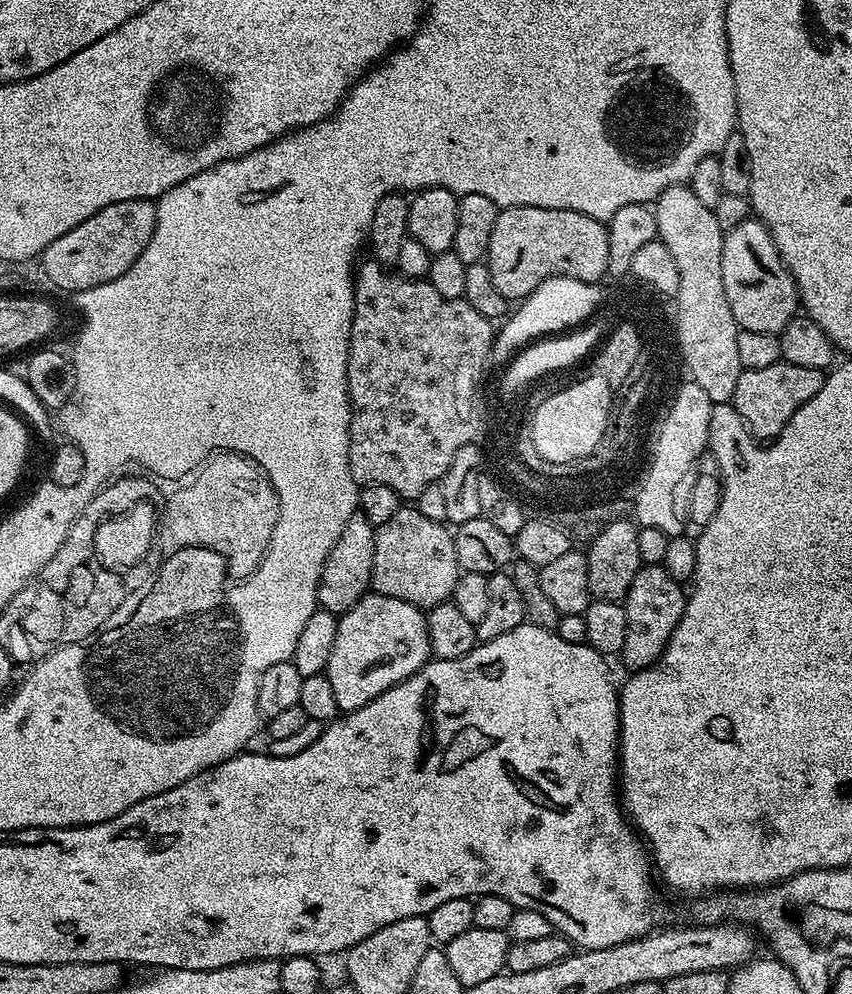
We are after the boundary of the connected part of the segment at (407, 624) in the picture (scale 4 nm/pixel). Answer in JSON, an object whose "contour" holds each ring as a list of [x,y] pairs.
{"contour":[[[364,595],[349,612],[343,613],[338,619],[338,634],[334,637],[334,651],[330,653],[326,673],[330,678],[330,686],[334,686],[334,698],[338,698],[341,713],[366,706],[386,690],[410,678],[428,663],[431,651],[428,621],[421,609],[415,608],[410,602],[402,602],[402,598]]]}

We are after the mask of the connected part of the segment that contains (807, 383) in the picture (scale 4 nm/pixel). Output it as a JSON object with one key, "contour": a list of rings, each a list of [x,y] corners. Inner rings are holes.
{"contour":[[[783,362],[774,366],[766,366],[766,370],[741,371],[738,378],[738,386],[734,386],[734,394],[731,398],[731,405],[736,413],[744,420],[744,426],[752,433],[753,437],[760,442],[768,442],[779,436],[794,418],[794,414],[818,390],[822,390],[825,373],[818,370],[809,370],[807,366],[794,366]]]}

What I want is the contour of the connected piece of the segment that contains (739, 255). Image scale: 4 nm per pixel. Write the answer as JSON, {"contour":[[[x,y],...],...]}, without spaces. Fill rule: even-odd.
{"contour":[[[755,218],[725,231],[722,286],[726,290],[726,302],[730,302],[730,314],[746,330],[779,334],[801,307],[800,292],[774,246],[770,230]]]}

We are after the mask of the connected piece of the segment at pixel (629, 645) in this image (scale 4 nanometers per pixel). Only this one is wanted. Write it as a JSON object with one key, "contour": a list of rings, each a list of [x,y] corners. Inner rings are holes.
{"contour":[[[645,564],[634,574],[634,582],[630,582],[630,590],[622,601],[626,610],[626,642],[618,654],[628,670],[649,668],[666,650],[684,613],[686,592],[680,588],[681,581],[658,564]]]}

